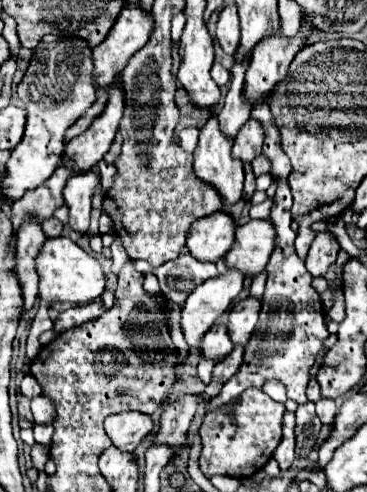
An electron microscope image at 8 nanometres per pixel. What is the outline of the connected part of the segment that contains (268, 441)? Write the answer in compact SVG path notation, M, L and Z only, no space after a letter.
M247 390L237 404L245 404L245 414L237 414L233 422L225 414L209 412L201 424L201 456L199 468L205 476L227 474L227 476L253 476L259 472L273 456L273 450L279 446L283 436L283 412L285 406L275 402L263 390Z

